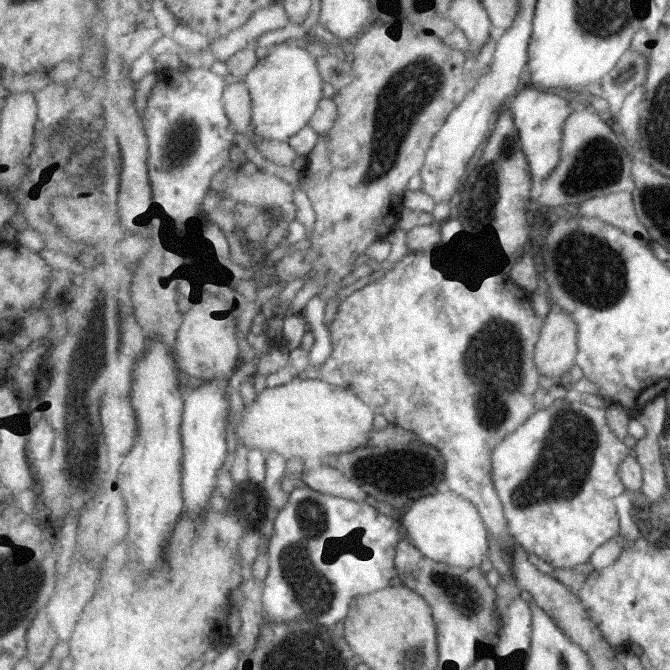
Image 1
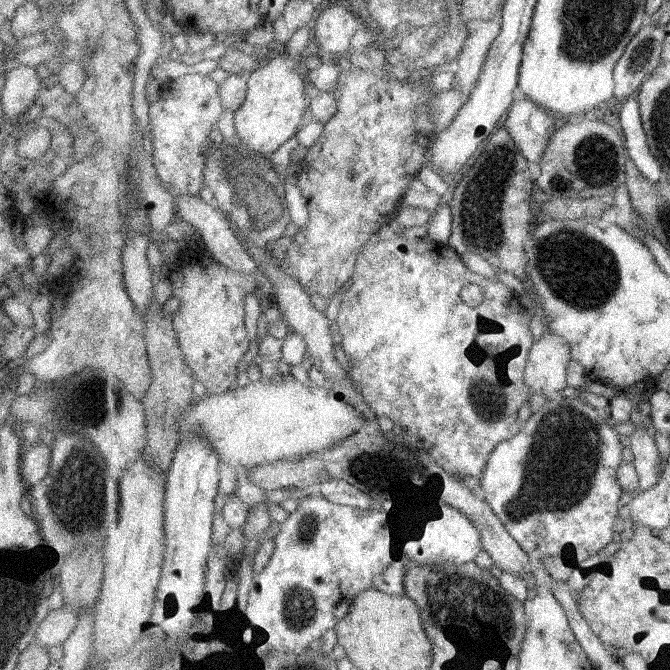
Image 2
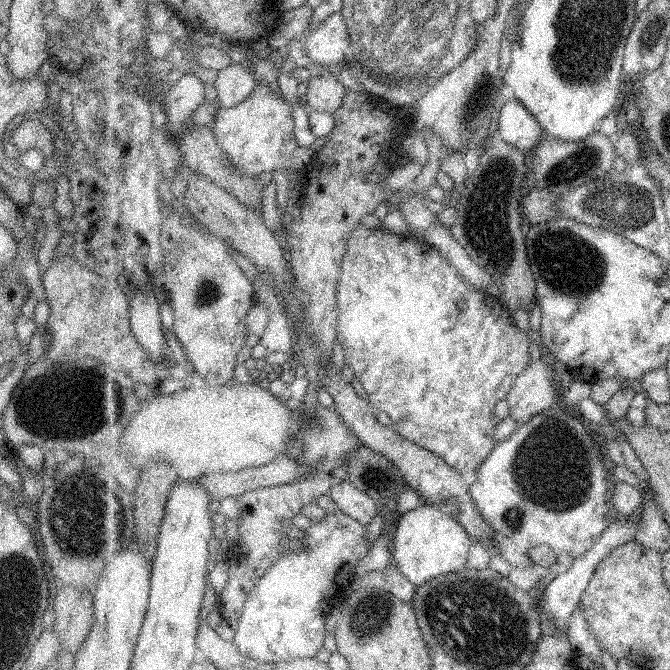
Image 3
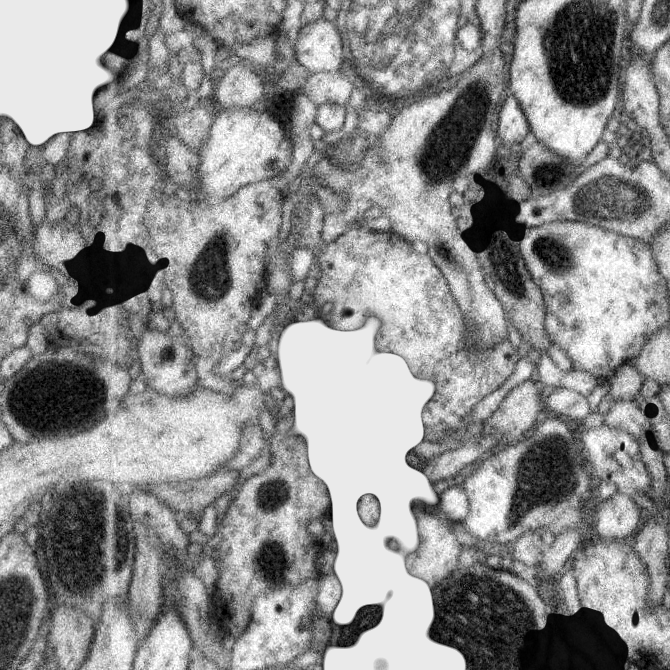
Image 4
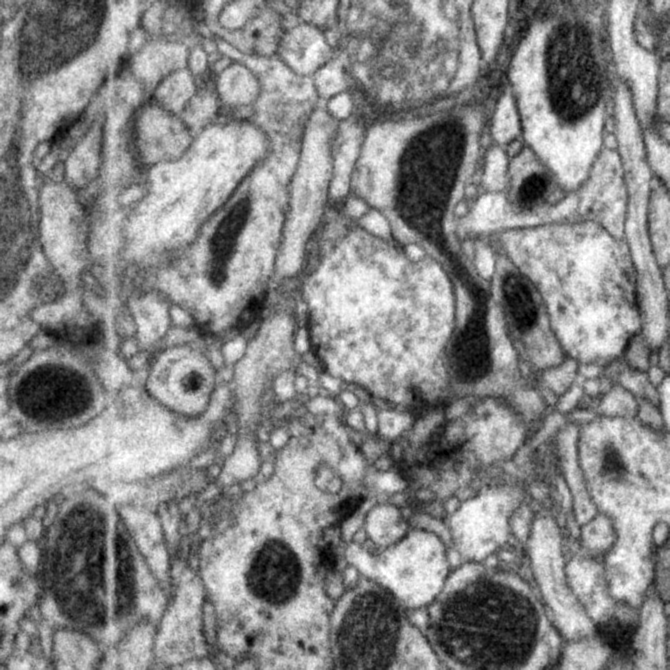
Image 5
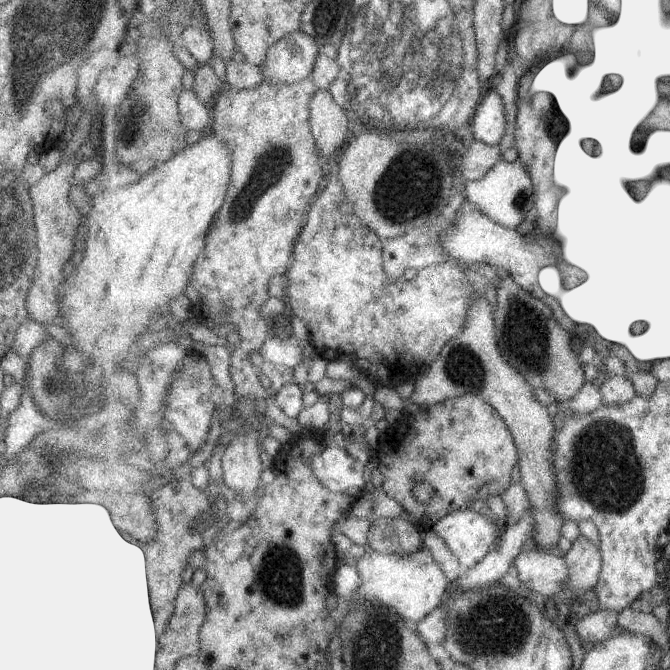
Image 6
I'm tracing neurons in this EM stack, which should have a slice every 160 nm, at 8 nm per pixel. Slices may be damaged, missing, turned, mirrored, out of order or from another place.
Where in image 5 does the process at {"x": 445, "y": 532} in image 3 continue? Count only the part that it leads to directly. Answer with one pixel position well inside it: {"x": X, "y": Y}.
{"x": 416, "y": 569}

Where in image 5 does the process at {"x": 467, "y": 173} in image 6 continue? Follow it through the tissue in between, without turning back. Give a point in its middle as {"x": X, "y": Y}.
{"x": 496, "y": 174}

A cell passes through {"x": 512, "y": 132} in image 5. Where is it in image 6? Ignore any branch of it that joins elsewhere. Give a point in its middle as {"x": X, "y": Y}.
{"x": 490, "y": 124}

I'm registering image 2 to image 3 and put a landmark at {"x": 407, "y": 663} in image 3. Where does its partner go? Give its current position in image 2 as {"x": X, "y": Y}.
{"x": 407, "y": 663}

